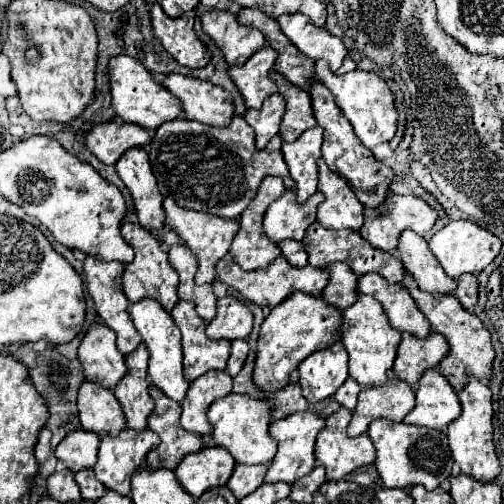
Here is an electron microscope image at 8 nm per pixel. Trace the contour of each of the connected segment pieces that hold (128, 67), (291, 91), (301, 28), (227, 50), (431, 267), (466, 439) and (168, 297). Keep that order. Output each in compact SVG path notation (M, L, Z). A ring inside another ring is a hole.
M118 55L108 61L108 73L110 73L110 95L112 95L112 109L114 113L126 121L136 123L140 127L158 129L164 121L176 119L182 113L180 101L166 91L160 83L156 83L150 73L144 69L142 63L138 63L134 57Z
M270 71L270 79L274 79L274 83L278 85L280 95L286 101L284 121L280 123L280 137L284 141L296 141L302 131L306 131L310 127L316 127L316 119L314 119L314 113L312 113L310 95L304 89L288 83L276 71Z
M282 15L276 21L282 33L290 39L290 43L308 59L326 59L332 71L336 71L342 65L342 59L346 57L344 43L338 37L324 31L322 27L314 27L306 15Z
M206 11L202 15L202 31L222 51L230 67L240 67L254 51L266 45L264 35L258 29L244 27L236 21L236 15L226 11Z
M402 231L398 239L398 253L404 269L416 277L422 291L428 293L452 293L456 279L450 279L438 265L436 257L428 249L428 243L414 231Z
M466 375L466 385L458 391L462 413L448 425L448 443L452 449L454 461L460 465L462 473L478 479L492 481L500 475L500 461L492 445L492 393L486 383Z
M122 221L120 231L122 231L122 237L126 239L126 243L130 243L136 253L134 261L126 265L124 275L122 275L122 289L124 289L126 297L130 301L140 301L144 297L152 297L152 299L158 299L166 311L170 311L178 301L178 295L176 295L178 275L176 275L174 267L168 263L168 255L160 249L160 243L156 241L156 237L150 231L146 231L144 227L140 227L138 223Z

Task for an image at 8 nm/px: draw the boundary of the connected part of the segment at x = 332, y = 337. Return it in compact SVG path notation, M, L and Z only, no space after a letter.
M294 291L290 299L284 299L280 305L276 305L270 311L270 315L264 319L260 327L258 351L254 359L254 371L252 371L254 385L264 395L272 395L282 387L286 387L290 383L290 373L298 367L302 359L338 341L336 331L340 329L340 321L342 321L342 311L324 303L320 297Z

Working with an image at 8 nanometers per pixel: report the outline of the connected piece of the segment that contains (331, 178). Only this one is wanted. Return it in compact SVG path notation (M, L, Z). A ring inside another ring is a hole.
M318 159L318 191L324 193L324 203L318 207L318 221L328 229L358 231L364 223L362 203L348 187L348 181L332 173L324 159Z

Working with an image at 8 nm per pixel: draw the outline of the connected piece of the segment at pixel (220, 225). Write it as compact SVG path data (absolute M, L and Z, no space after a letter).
M172 197L164 199L164 211L166 211L166 223L178 233L178 237L186 243L186 247L196 255L198 259L198 271L196 271L196 283L212 283L216 279L214 275L214 265L216 261L220 261L222 257L226 257L230 243L238 231L238 219L222 219L216 215L208 215L208 213L198 213L198 211L190 211L190 209L182 209Z

